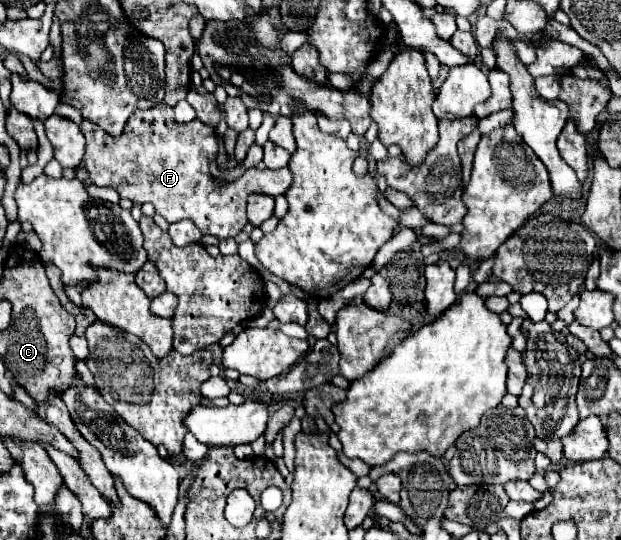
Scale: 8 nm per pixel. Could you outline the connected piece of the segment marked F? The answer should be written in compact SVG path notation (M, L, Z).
M164 103L156 105L148 111L136 111L136 115L132 115L132 119L128 119L124 133L118 137L108 135L104 129L96 127L94 123L90 125L88 121L80 123L80 131L86 137L84 165L90 171L90 181L94 185L112 187L118 191L118 195L122 199L130 199L132 203L152 203L156 207L156 213L160 213L168 223L174 223L180 219L192 219L202 233L210 233L220 239L236 237L242 231L242 227L248 223L248 219L246 219L248 195L252 195L252 193L262 193L262 195L270 195L270 197L284 195L284 191L292 183L292 173L288 171L288 167L262 169L262 171L252 167L252 169L244 171L242 181L232 181L232 183L220 185L210 173L210 163L218 155L218 139L216 139L214 127L206 125L198 119L194 119L190 123L176 123L172 107L168 107Z

